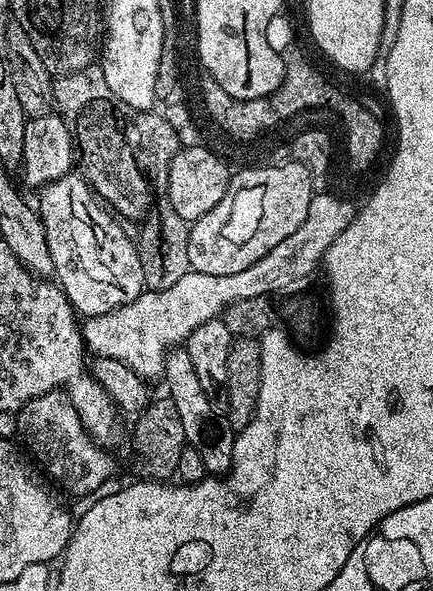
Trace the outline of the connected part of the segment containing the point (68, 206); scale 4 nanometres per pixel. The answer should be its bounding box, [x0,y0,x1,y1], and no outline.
[37,171,145,318]

